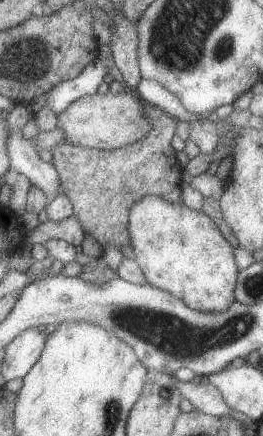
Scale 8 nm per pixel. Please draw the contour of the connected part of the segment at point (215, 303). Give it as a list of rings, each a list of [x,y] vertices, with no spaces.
[[[143,196],[130,207],[128,230],[134,258],[147,283],[172,293],[190,308],[202,312],[222,312],[236,301],[234,291],[239,269],[233,256],[234,248],[221,234],[215,221],[204,212],[189,209],[181,202],[173,203],[159,196]]]

